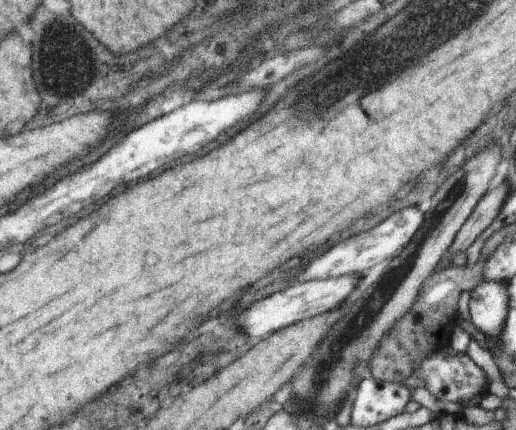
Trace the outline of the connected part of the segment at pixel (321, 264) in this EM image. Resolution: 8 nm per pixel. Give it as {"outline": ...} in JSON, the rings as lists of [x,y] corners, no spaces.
{"outline":[[[407,207],[401,209],[401,213],[393,213],[391,217],[387,217],[385,221],[381,221],[379,225],[375,225],[373,229],[359,233],[343,243],[337,243],[335,247],[331,247],[329,251],[325,251],[321,257],[313,259],[303,271],[301,271],[301,281],[322,280],[328,277],[337,277],[340,275],[354,274],[355,272],[367,271],[373,265],[379,265],[383,259],[395,257],[407,244],[412,241],[412,237],[416,235],[423,223],[424,217],[421,208]]]}

